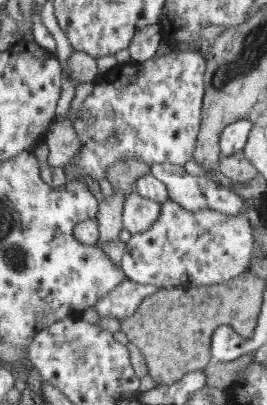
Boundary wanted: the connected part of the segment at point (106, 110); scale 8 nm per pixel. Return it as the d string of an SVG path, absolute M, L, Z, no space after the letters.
M171 48L171 52L168 54L163 54L156 56L148 61L138 63L136 61L131 61L128 63L119 64L109 70L106 74L99 75L94 82L94 87L92 94L86 98L84 104L76 116L76 122L74 122L74 128L82 140L82 149L68 164L66 164L66 171L68 173L67 178L69 180L76 179L76 181L81 181L79 175L82 174L85 177L95 180L98 184L98 180L102 178L108 178L108 167L112 163L118 163L120 160L126 159L140 159L144 162L148 162L151 165L170 163L173 165L184 166L186 162L190 162L195 158L195 147L199 139L199 133L201 126L203 125L203 101L206 94L206 83L205 83L205 73L207 70L207 57L206 53L197 53L193 49L185 48Z

